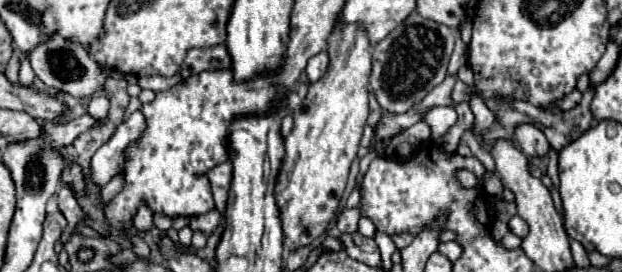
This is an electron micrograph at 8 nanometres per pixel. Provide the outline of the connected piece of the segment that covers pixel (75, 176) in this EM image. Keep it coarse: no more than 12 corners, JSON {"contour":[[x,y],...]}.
{"contour":[[79,166],[67,168],[61,180],[75,194],[83,194],[83,178]]}

